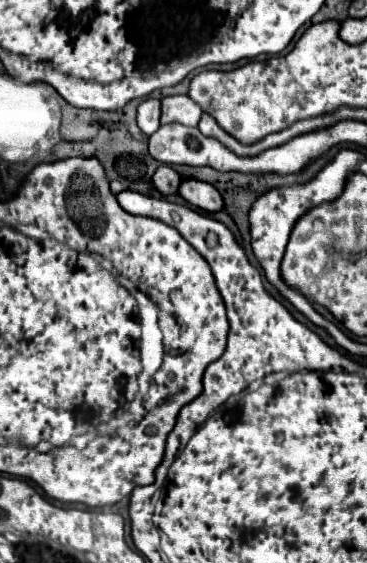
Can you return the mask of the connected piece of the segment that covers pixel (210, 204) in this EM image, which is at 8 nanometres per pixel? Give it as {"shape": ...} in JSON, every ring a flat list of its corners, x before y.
{"shape":[[187,178,185,182,181,182,179,186,179,194,193,206,205,210,205,212,219,212,223,210,223,198,221,194,215,190,215,186,195,180,195,178]]}

